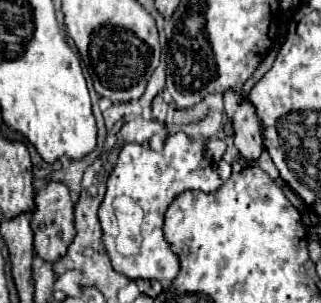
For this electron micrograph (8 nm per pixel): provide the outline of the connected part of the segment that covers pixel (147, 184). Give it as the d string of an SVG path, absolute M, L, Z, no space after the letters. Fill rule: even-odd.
M178 131L172 133L162 151L154 151L146 145L138 143L126 143L116 159L116 165L112 167L112 173L106 179L106 197L100 205L100 221L102 221L102 237L104 237L104 249L110 257L112 269L116 273L126 275L128 279L144 279L144 281L160 281L164 287L168 287L174 277L180 271L178 257L170 251L168 243L162 235L162 223L166 207L170 205L172 197L182 193L184 189L200 189L200 191L216 191L222 185L222 179L214 171L212 161L204 155L204 139L192 139L186 133ZM118 195L128 195L136 207L142 211L142 223L138 235L132 235L134 245L138 247L132 255L122 255L116 249L116 237L118 237L118 221L114 223L112 213L112 199Z

